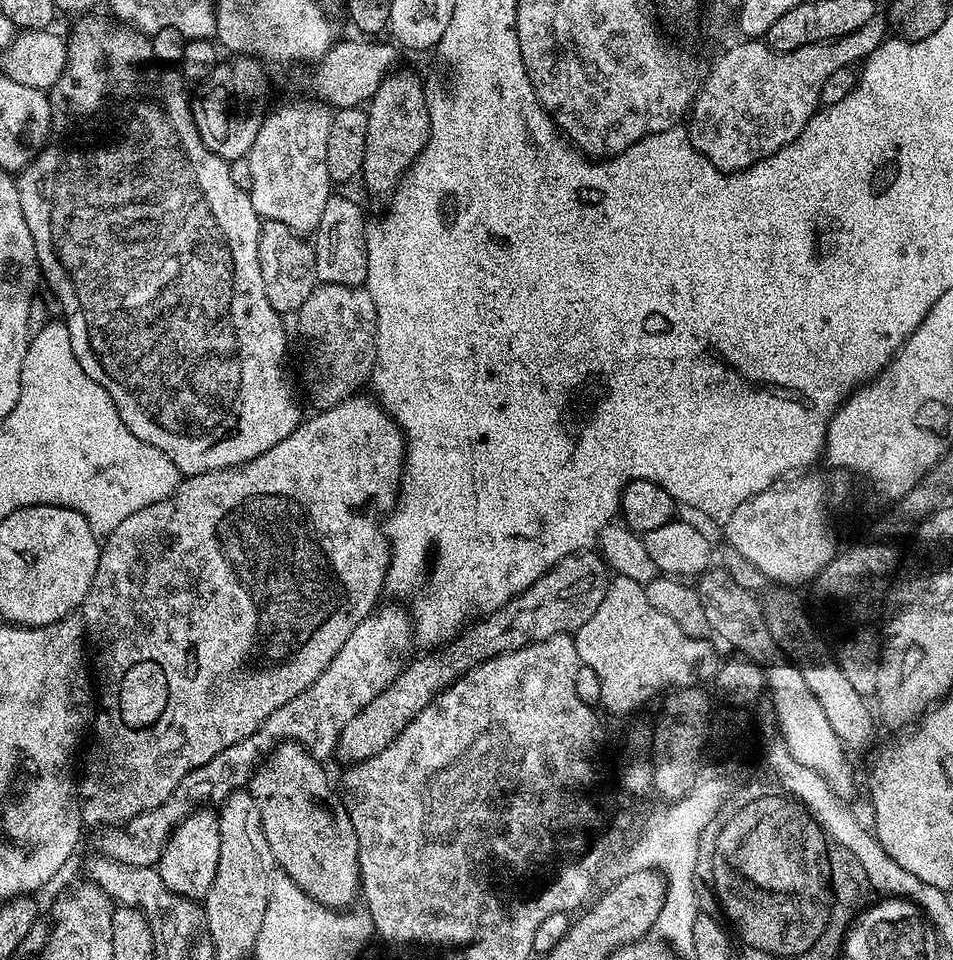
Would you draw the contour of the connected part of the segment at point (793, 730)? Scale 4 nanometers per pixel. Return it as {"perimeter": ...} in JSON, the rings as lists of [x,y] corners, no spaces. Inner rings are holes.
{"perimeter":[[[783,663],[767,665],[766,668],[766,692],[773,700],[777,726],[780,728],[782,738],[786,740],[790,753],[794,754],[797,760],[805,766],[810,766],[818,774],[822,774],[837,795],[848,798],[852,792],[852,768],[848,765],[849,753],[838,738],[838,734],[834,734],[834,729],[822,711],[822,706],[818,706],[818,698],[810,694],[810,686],[806,686],[806,678],[802,678],[795,664]]]}

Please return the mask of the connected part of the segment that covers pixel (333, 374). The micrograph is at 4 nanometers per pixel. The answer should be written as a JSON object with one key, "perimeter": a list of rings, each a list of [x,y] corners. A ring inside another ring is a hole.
{"perimeter":[[[317,283],[316,289],[310,294],[310,298],[306,298],[306,302],[302,302],[298,315],[300,318],[300,327],[298,329],[298,337],[300,336],[300,380],[304,383],[304,392],[308,395],[309,402],[313,404],[313,409],[335,408],[343,400],[347,400],[349,396],[357,395],[363,389],[360,388],[363,384],[365,387],[369,383],[372,367],[376,365],[376,311],[374,310],[374,298],[370,298],[367,287],[364,286],[351,288],[350,286]]]}

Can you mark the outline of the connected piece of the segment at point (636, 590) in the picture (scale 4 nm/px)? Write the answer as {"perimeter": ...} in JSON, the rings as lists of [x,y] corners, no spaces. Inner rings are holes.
{"perimeter":[[[613,575],[608,582],[606,596],[594,610],[594,615],[574,633],[576,649],[581,665],[594,674],[598,674],[598,683],[602,685],[602,698],[599,702],[601,709],[622,716],[640,708],[651,696],[659,692],[667,693],[677,688],[694,688],[704,686],[715,681],[722,663],[722,656],[716,653],[717,645],[711,639],[699,640],[682,630],[674,618],[662,614],[646,599],[646,590],[643,584],[634,582],[634,578]]]}

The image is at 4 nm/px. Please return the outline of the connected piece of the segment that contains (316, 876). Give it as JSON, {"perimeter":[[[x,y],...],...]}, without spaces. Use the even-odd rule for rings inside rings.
{"perimeter":[[[281,742],[253,772],[250,791],[254,802],[258,802],[262,830],[279,871],[314,898],[314,902],[348,910],[361,895],[358,834],[354,834],[341,793],[332,789],[324,767],[301,744]]]}

